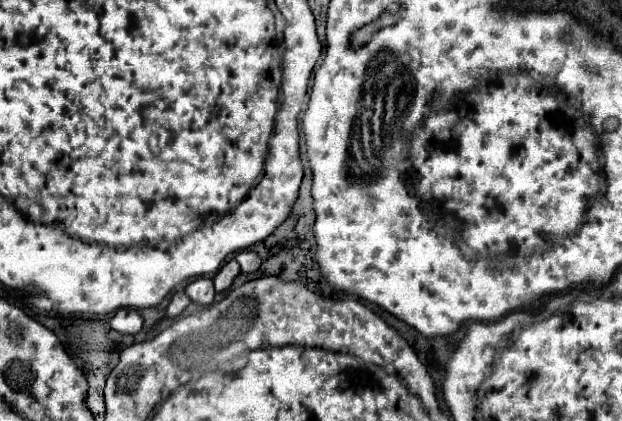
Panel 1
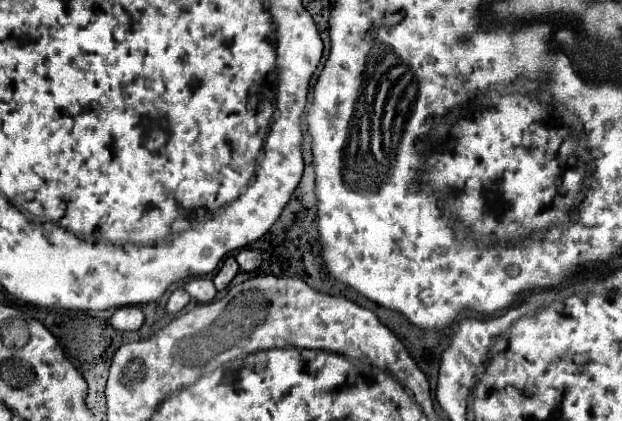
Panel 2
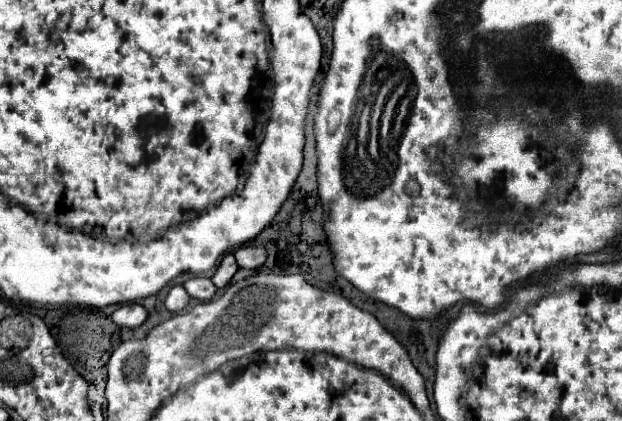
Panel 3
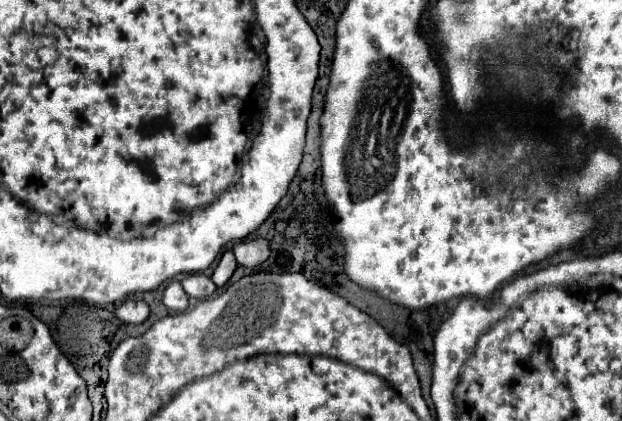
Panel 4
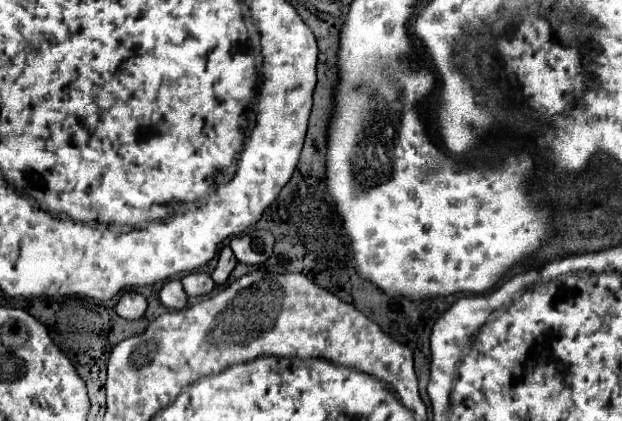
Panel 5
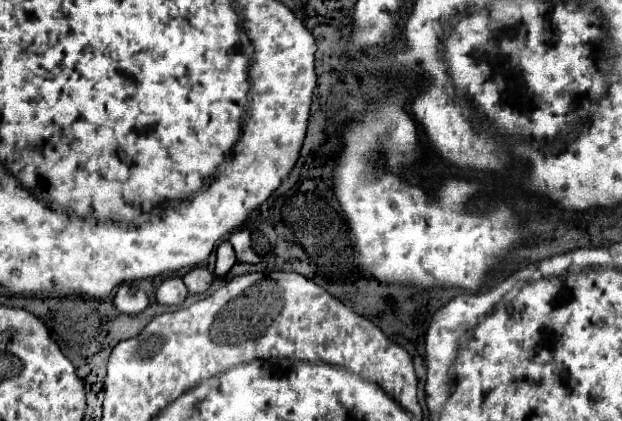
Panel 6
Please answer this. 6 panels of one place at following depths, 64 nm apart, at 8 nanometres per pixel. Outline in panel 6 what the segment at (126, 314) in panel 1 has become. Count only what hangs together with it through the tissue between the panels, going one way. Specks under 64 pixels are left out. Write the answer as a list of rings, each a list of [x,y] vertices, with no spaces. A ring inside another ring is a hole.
[[[122,284],[116,292],[114,306],[128,316],[140,314],[148,306],[148,296],[144,290],[140,290],[136,284]]]

